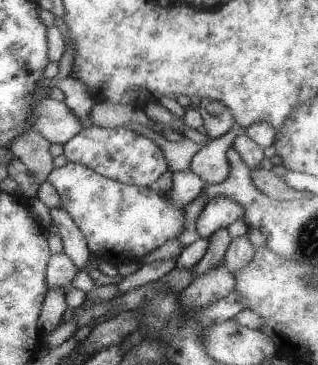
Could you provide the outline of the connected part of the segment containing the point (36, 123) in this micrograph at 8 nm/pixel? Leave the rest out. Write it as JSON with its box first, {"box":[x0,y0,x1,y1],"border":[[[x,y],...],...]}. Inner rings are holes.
{"box":[28,97,81,145],"border":[[[45,97],[40,101],[33,101],[28,108],[28,122],[41,136],[51,143],[64,145],[81,129],[77,117],[65,106],[63,101],[54,101]]]}

